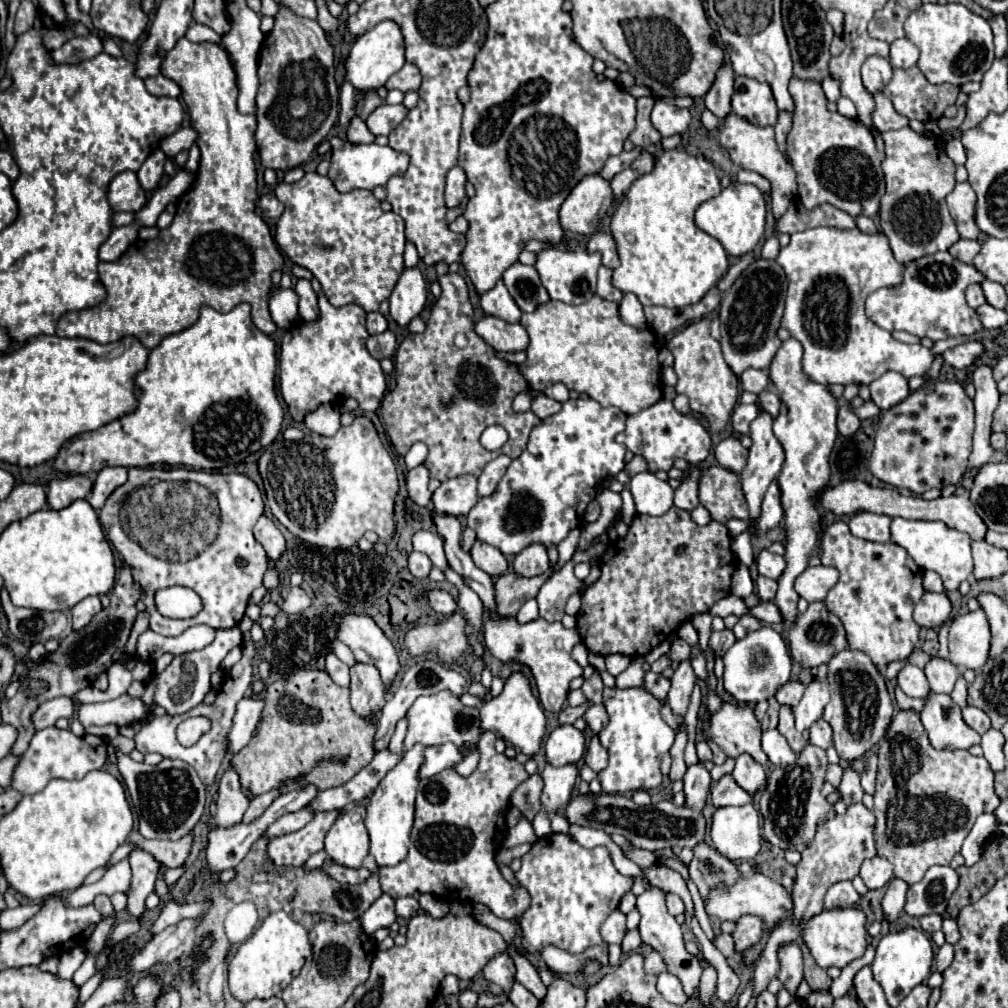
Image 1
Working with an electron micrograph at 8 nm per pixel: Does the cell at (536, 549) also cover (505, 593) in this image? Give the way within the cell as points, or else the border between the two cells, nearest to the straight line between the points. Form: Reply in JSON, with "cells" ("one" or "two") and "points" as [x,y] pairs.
{"cells":"two","points":[[511,569],[516,571],[516,574],[526,578],[541,576],[552,569]]}

